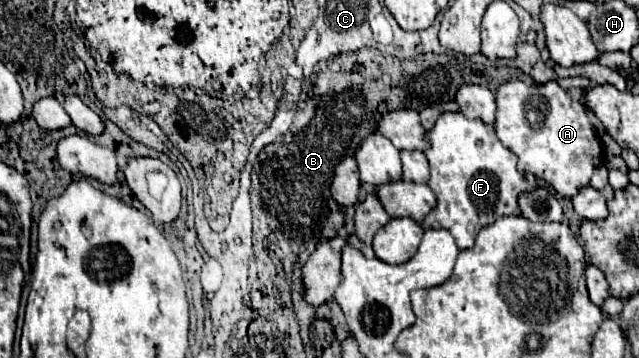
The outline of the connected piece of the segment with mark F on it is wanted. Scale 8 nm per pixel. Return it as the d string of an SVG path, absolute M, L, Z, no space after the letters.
M444 112L438 116L432 130L426 132L426 140L430 142L430 148L424 150L424 156L430 164L430 180L426 182L430 190L436 194L436 208L424 218L422 228L424 230L448 230L456 238L456 246L460 250L468 250L474 246L474 238L480 232L480 228L490 226L494 220L502 216L518 216L518 196L524 190L536 190L538 182L532 174L520 174L516 170L516 156L502 146L498 140L494 126L484 124L480 118L466 118L460 112Z

